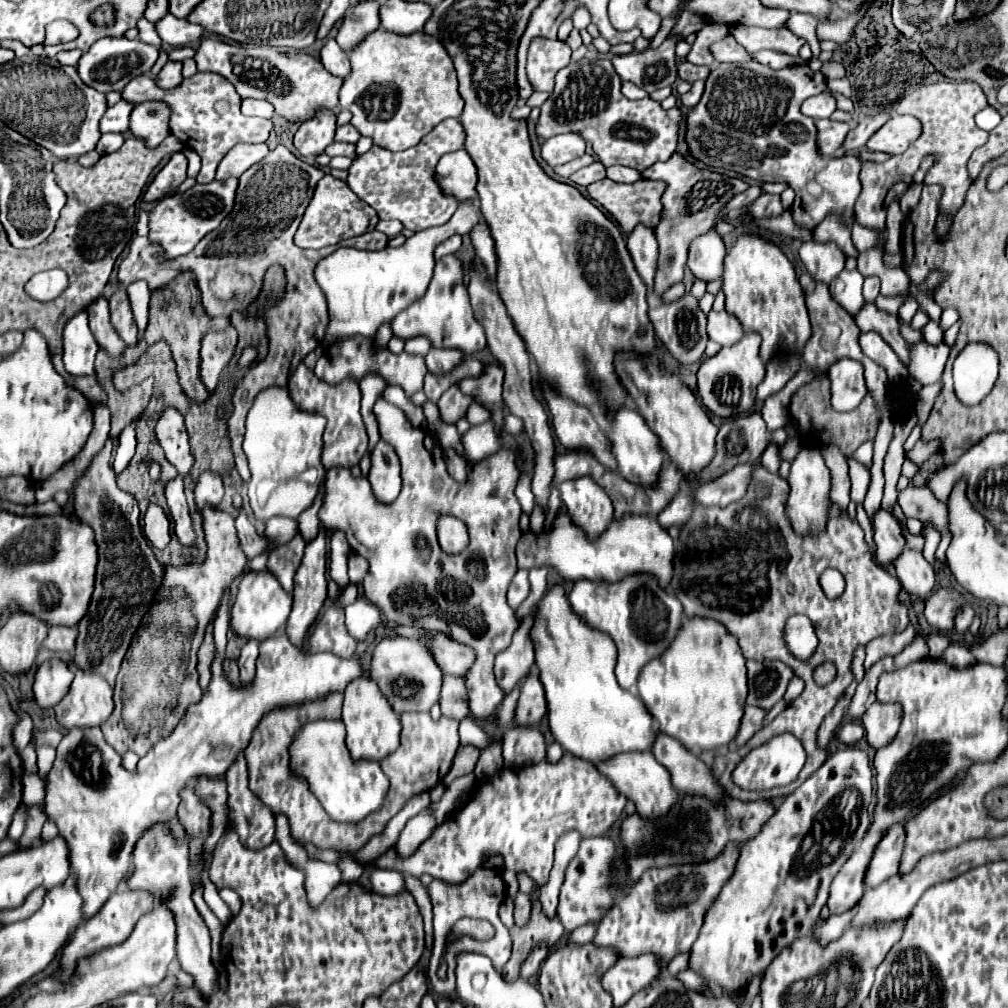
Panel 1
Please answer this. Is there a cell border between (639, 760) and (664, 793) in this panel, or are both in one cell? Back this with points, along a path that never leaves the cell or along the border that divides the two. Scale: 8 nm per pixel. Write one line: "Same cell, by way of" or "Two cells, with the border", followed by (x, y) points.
Same cell, by way of (665, 789)

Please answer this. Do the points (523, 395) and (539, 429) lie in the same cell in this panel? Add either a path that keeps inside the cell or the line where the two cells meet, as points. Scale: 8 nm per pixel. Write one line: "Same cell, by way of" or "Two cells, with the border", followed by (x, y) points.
Same cell, by way of (538, 427)

